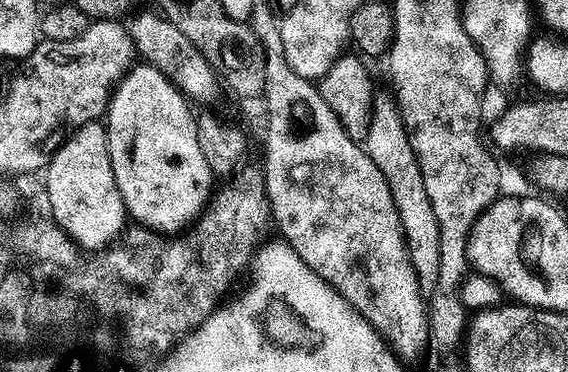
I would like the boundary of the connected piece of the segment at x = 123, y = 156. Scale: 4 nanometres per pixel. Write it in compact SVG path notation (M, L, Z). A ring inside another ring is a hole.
M146 62L132 67L115 85L111 103L107 105L105 127L117 190L121 190L128 217L136 225L151 228L155 232L179 234L190 229L203 215L213 195L213 177L209 162L205 162L205 154L201 154L201 146L197 142L197 116L194 111L191 113L190 107L192 105L175 87L175 83Z

